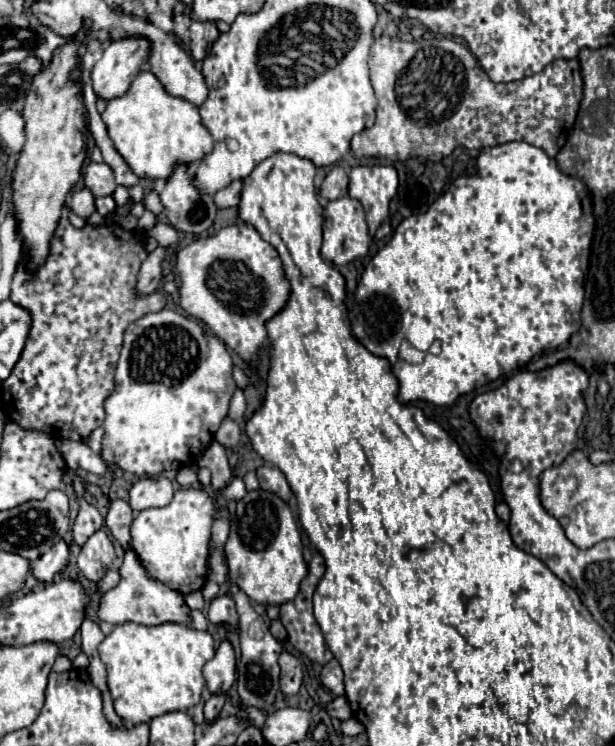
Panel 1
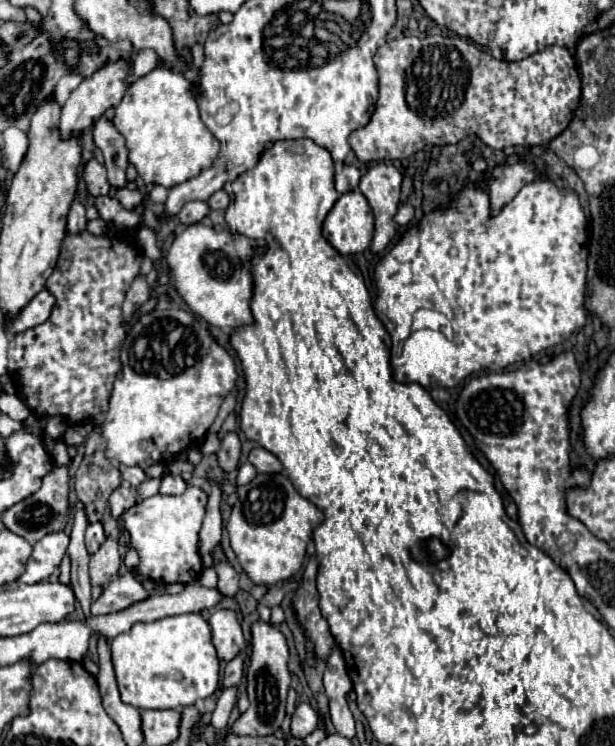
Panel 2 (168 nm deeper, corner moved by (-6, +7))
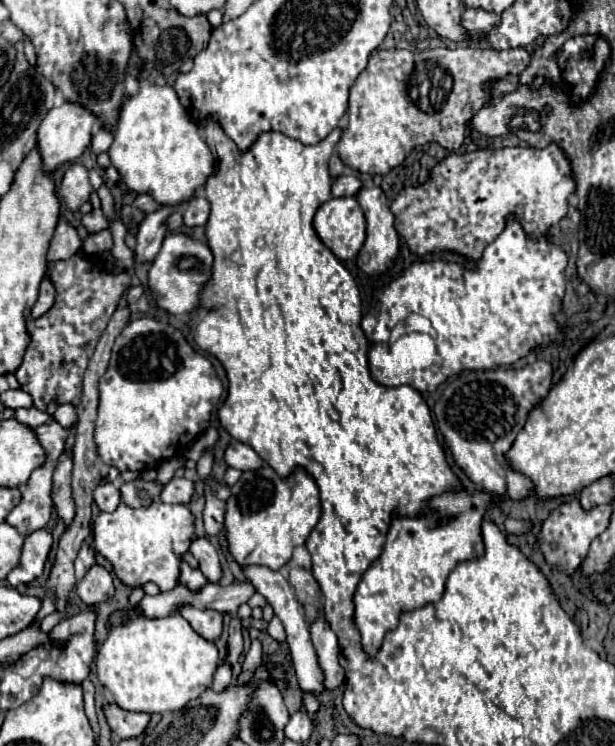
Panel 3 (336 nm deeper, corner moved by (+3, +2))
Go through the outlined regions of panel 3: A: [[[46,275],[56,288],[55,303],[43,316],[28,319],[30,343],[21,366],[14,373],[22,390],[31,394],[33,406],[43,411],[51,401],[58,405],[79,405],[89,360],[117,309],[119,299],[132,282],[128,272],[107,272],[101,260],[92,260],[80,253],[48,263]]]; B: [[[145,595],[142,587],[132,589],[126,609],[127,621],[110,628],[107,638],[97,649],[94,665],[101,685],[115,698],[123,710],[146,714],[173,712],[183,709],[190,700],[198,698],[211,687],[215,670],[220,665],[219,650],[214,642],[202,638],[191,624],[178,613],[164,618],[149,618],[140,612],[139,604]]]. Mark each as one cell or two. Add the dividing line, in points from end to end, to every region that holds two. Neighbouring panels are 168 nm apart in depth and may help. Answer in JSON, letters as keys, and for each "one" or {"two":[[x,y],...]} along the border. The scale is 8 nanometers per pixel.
{"A":"one","B":"one"}

